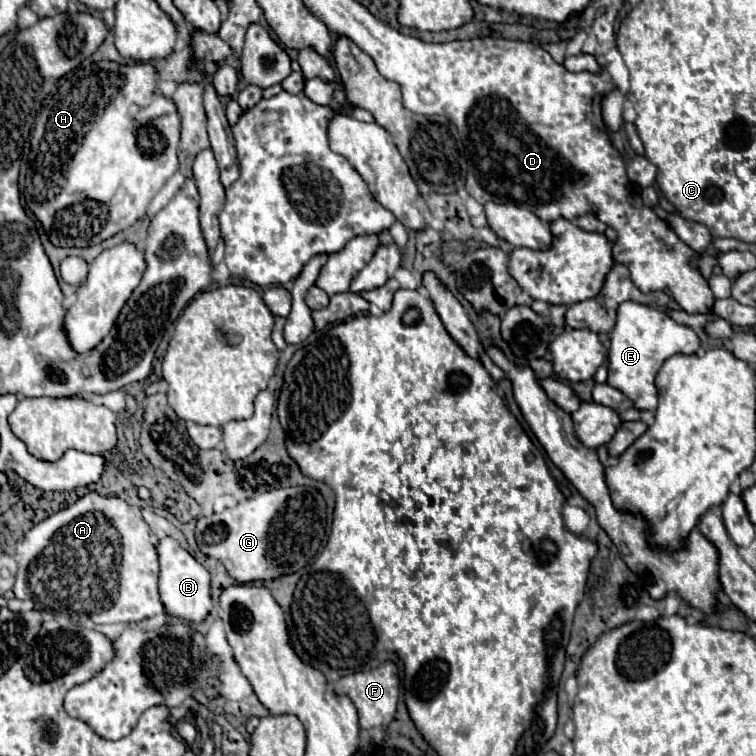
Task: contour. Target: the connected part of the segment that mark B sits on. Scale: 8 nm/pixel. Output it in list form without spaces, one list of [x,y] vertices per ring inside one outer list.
[[[166,537],[158,543],[158,561],[160,561],[160,575],[158,575],[158,591],[160,601],[168,615],[178,617],[188,623],[202,623],[206,615],[212,609],[212,597],[210,597],[210,573],[186,551],[178,545],[176,539]]]

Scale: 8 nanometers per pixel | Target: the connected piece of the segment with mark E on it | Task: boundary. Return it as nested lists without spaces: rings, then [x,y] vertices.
[[[624,301],[618,307],[618,319],[610,333],[608,347],[608,385],[622,391],[628,399],[632,399],[636,409],[654,411],[658,403],[658,393],[654,387],[654,377],[662,363],[676,355],[692,355],[700,347],[698,335],[686,327],[672,321],[664,311],[658,311],[648,305],[640,305],[634,301]]]

